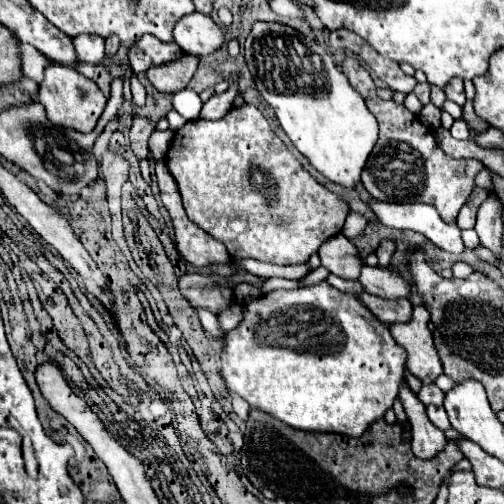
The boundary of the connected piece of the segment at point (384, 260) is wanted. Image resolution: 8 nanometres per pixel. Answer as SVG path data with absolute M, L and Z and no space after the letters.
M384 240L384 242L378 246L376 256L378 256L378 266L380 266L380 268L388 268L388 266L390 266L392 252L394 252L394 242L390 242L390 240Z

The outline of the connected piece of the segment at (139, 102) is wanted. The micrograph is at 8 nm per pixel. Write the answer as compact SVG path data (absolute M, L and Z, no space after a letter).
M131 70L131 77L130 77L130 83L131 83L131 92L132 92L132 102L137 106L143 106L146 101L146 90L136 77L136 75Z

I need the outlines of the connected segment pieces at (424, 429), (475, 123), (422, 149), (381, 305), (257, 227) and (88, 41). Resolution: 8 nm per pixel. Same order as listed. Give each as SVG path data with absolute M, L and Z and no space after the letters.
M405 382L400 386L398 398L404 404L408 422L412 426L412 452L418 458L434 458L446 444L446 436L426 416L426 407Z
M466 100L466 104L462 106L462 112L464 112L464 120L468 122L468 126L476 128L478 132L486 132L490 128L488 122L484 122L476 112L474 112L474 106L472 106L472 100Z
M346 58L342 64L342 72L346 74L352 88L356 88L362 98L366 100L366 106L376 116L380 126L380 136L376 142L376 148L368 156L368 164L362 172L362 184L370 192L370 196L378 202L426 202L432 204L438 214L446 222L454 222L458 210L468 200L472 188L474 188L474 176L484 168L480 160L456 160L442 152L442 148L436 144L432 132L426 132L426 126L408 112L402 104L396 104L394 100L386 102L378 98L374 80L370 74L360 66L356 58Z
M366 292L356 294L356 298L370 308L370 312L384 324L392 322L408 322L412 314L412 304L406 298L400 300L384 300L378 296L368 296Z
M252 104L232 108L224 118L214 122L202 118L186 122L174 132L174 140L166 152L166 166L178 184L188 218L212 238L224 242L232 262L254 258L278 266L304 264L322 242L340 234L350 212L350 206L338 198L338 194L310 176L286 144L272 132L264 114Z
M80 34L72 42L74 42L74 48L76 48L80 62L90 62L90 64L102 62L102 58L104 58L104 38Z

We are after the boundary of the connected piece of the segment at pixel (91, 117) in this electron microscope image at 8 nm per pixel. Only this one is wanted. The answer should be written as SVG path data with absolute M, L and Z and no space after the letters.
M54 62L44 70L44 80L40 82L40 92L38 92L38 102L46 108L46 116L48 120L52 120L52 124L60 124L62 128L72 128L78 132L92 132L98 118L104 112L108 98L100 92L94 80L82 76L74 68L66 68Z

